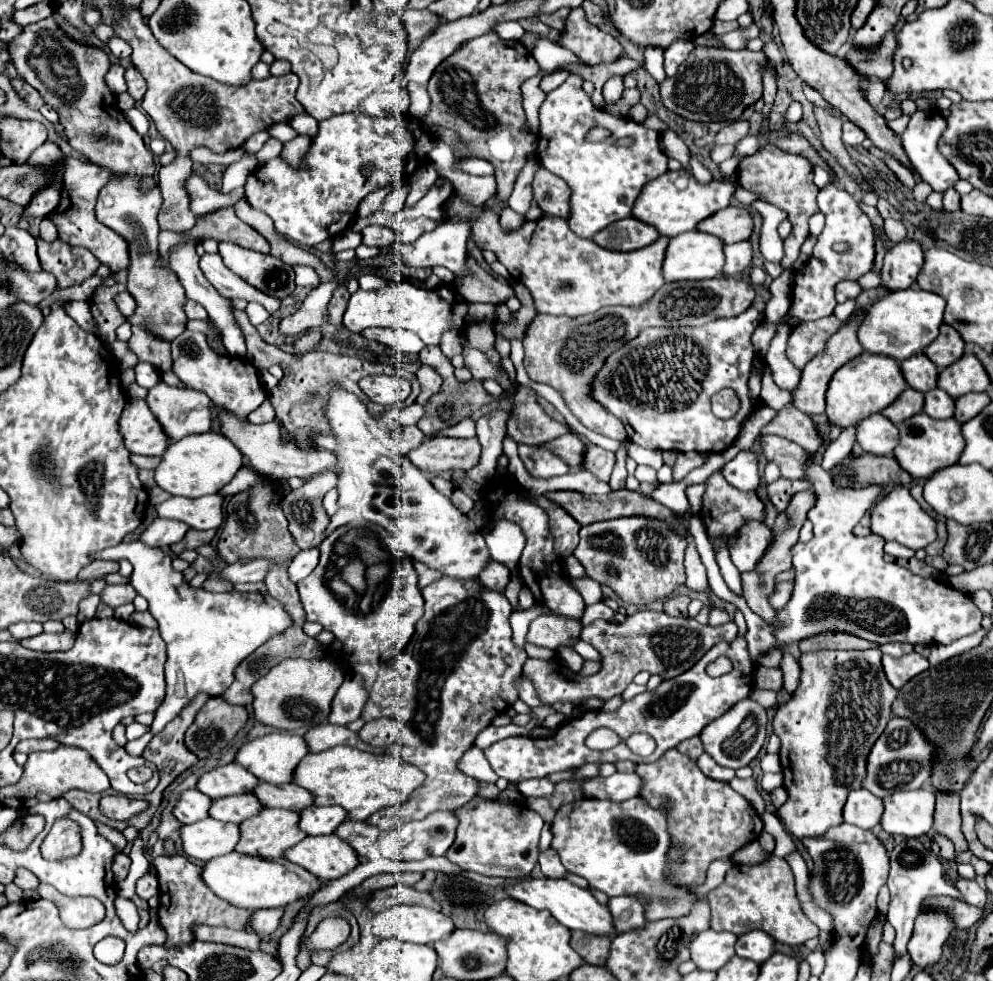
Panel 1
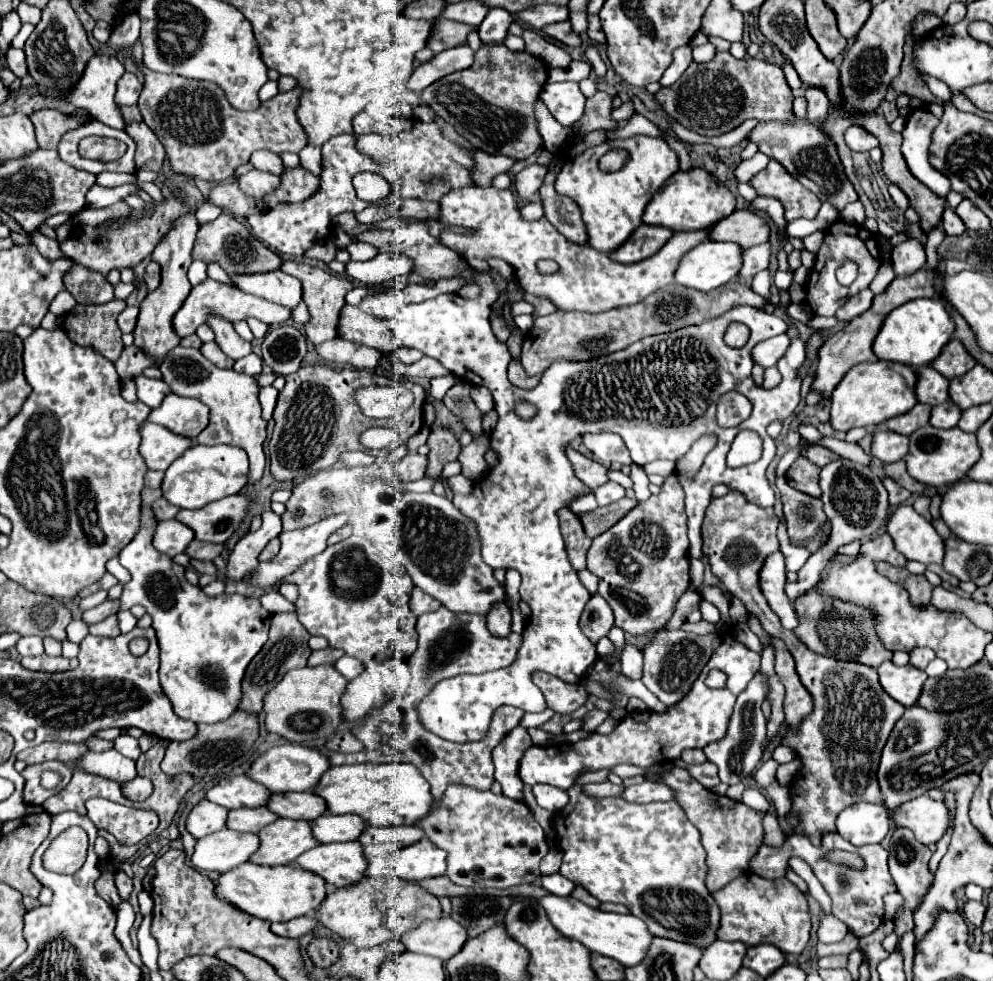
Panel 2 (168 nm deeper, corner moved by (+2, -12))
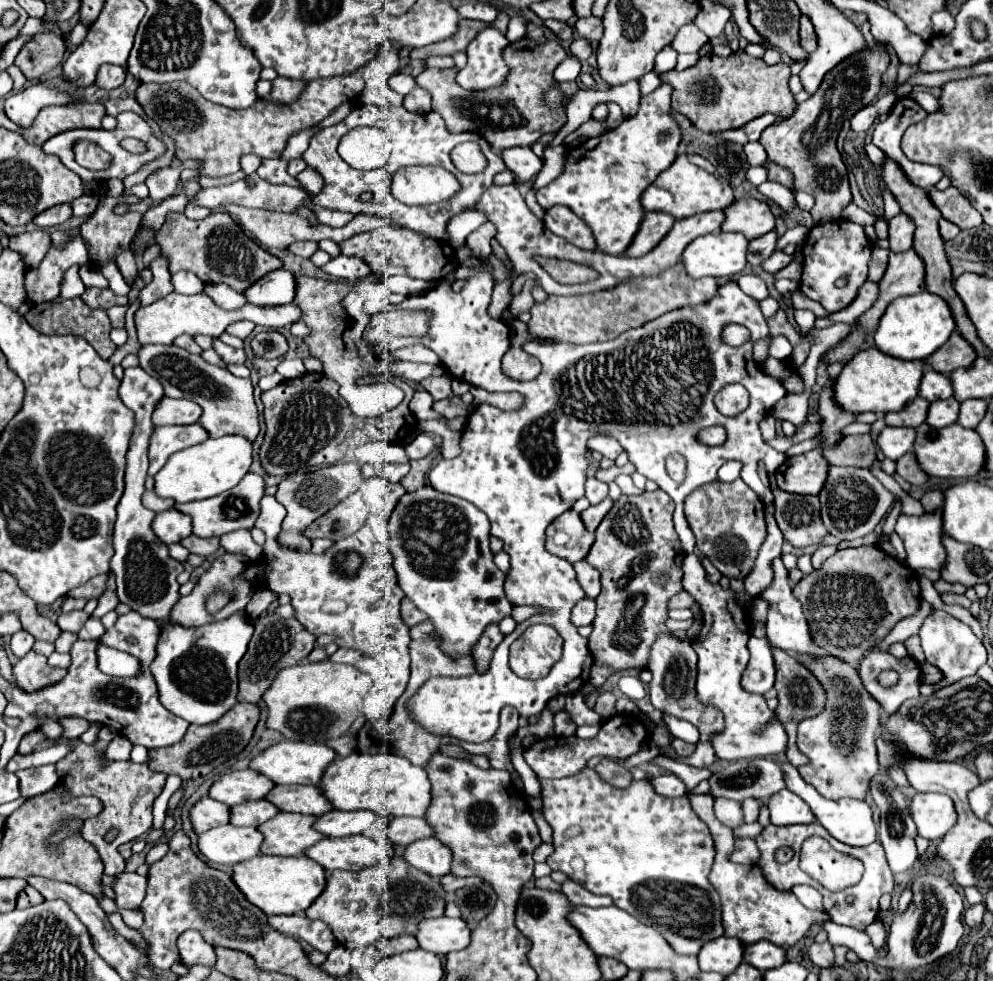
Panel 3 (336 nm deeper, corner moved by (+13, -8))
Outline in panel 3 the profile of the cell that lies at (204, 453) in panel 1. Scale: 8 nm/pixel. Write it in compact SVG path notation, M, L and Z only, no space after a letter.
M242 436L208 438L196 446L180 450L168 458L164 468L154 476L156 494L160 498L172 498L176 502L194 502L212 498L234 488L252 464L252 444Z

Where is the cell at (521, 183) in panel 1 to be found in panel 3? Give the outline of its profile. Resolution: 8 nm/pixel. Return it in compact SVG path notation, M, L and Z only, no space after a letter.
M528 146L508 148L502 152L502 158L504 158L508 170L512 170L516 174L516 180L520 180L520 182L528 182L542 168L542 160Z

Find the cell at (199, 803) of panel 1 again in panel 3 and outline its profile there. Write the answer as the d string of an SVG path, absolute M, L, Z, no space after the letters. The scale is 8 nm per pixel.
M204 796L190 808L188 816L194 826L194 832L202 834L210 828L228 824L228 806L212 800L210 796Z

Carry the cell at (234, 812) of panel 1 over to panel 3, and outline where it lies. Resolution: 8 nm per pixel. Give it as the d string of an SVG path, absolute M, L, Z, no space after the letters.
M268 800L238 804L236 808L230 808L230 824L234 824L234 826L260 826L262 822L270 820L276 814L278 814L278 808L274 808Z

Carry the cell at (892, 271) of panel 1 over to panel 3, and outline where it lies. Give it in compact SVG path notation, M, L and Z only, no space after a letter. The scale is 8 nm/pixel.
M898 214L890 220L890 232L888 232L888 240L890 240L890 250L900 254L912 248L912 234L914 234L914 224L906 214Z

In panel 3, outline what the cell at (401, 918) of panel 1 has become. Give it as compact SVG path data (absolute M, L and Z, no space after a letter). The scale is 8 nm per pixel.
M442 916L442 918L420 920L414 938L418 940L418 946L422 950L446 956L448 952L468 946L470 930L462 918Z

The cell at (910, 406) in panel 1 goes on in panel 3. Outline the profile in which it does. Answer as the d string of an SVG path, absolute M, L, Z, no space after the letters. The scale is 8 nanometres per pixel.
M914 398L906 408L902 408L900 412L888 412L884 416L888 426L920 426L926 420L926 412L928 412L930 402L924 398Z

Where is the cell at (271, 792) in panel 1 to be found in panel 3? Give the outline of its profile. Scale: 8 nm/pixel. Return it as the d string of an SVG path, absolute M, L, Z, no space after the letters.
M298 784L274 786L266 800L272 802L280 812L320 816L332 810L332 806L328 804L318 786L298 786Z

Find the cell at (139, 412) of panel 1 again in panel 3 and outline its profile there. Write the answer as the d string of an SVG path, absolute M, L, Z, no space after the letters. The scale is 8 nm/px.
M200 424L176 428L176 426L158 426L154 428L150 436L150 446L148 446L148 458L150 458L150 470L148 474L154 476L168 460L170 454L184 450L188 446L200 444L208 438L204 428Z

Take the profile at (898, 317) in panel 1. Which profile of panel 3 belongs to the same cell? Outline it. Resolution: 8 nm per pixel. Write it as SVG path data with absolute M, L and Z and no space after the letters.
M924 290L922 294L914 296L900 296L886 308L884 316L880 318L878 330L874 334L874 342L876 348L888 356L900 360L924 360L948 340L954 328L956 324L944 300Z

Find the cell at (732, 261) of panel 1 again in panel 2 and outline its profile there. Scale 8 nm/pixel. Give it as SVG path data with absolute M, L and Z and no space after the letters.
M769 242L745 250L743 268L741 268L739 276L753 278L757 272L761 272L761 270L765 270L769 266L769 258L771 258L771 244Z

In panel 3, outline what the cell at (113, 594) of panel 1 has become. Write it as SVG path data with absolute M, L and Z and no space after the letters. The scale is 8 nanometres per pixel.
M74 610L68 614L60 614L58 618L58 626L62 630L70 630L70 632L80 632L80 628L84 626L84 622L88 620L88 614L84 610Z

